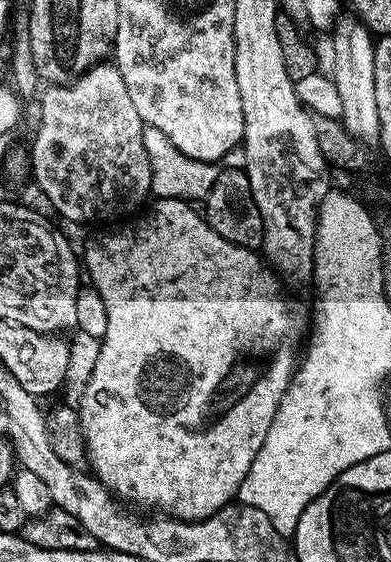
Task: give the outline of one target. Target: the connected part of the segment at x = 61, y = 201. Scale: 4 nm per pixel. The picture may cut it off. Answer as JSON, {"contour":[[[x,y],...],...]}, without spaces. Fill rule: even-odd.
{"contour":[[[116,63],[94,64],[76,80],[46,89],[39,96],[41,117],[37,120],[37,133],[33,136],[31,176],[37,179],[50,206],[73,224],[93,224],[96,220],[116,221],[136,213],[150,199],[153,171],[147,158],[147,146],[143,146],[145,128],[131,103],[131,94],[127,94],[127,86],[123,86],[123,74],[119,74]]]}

